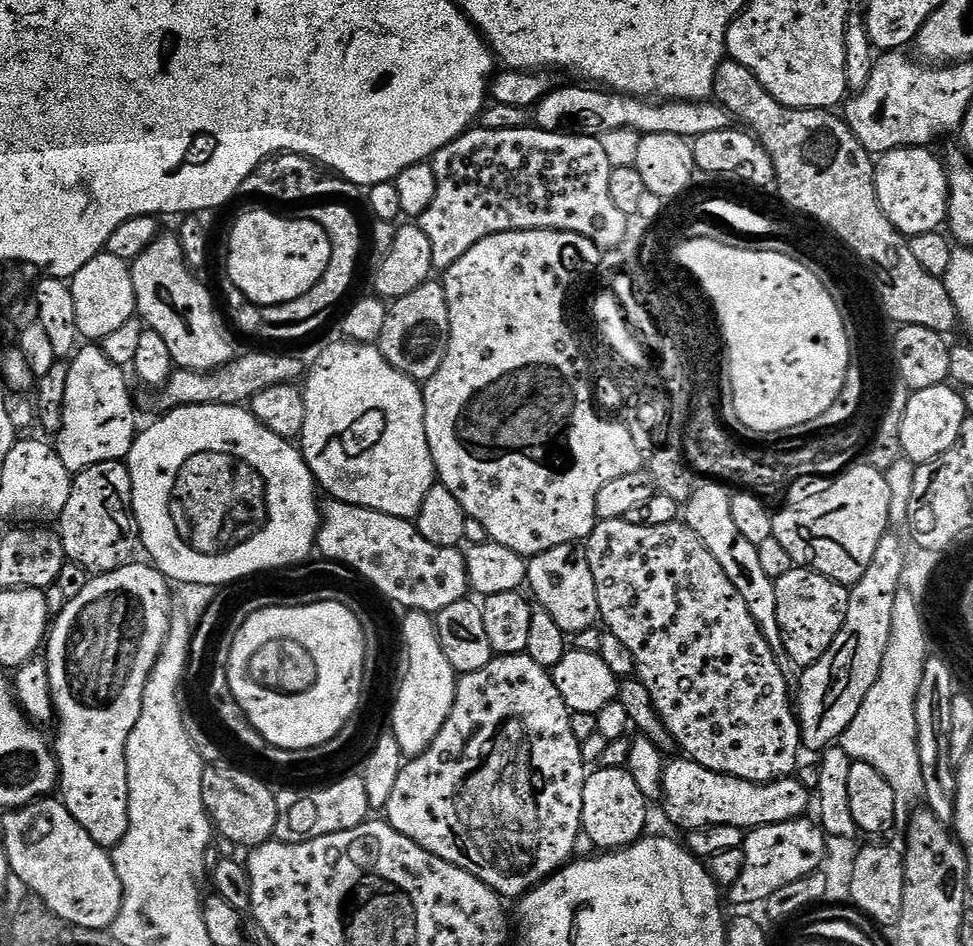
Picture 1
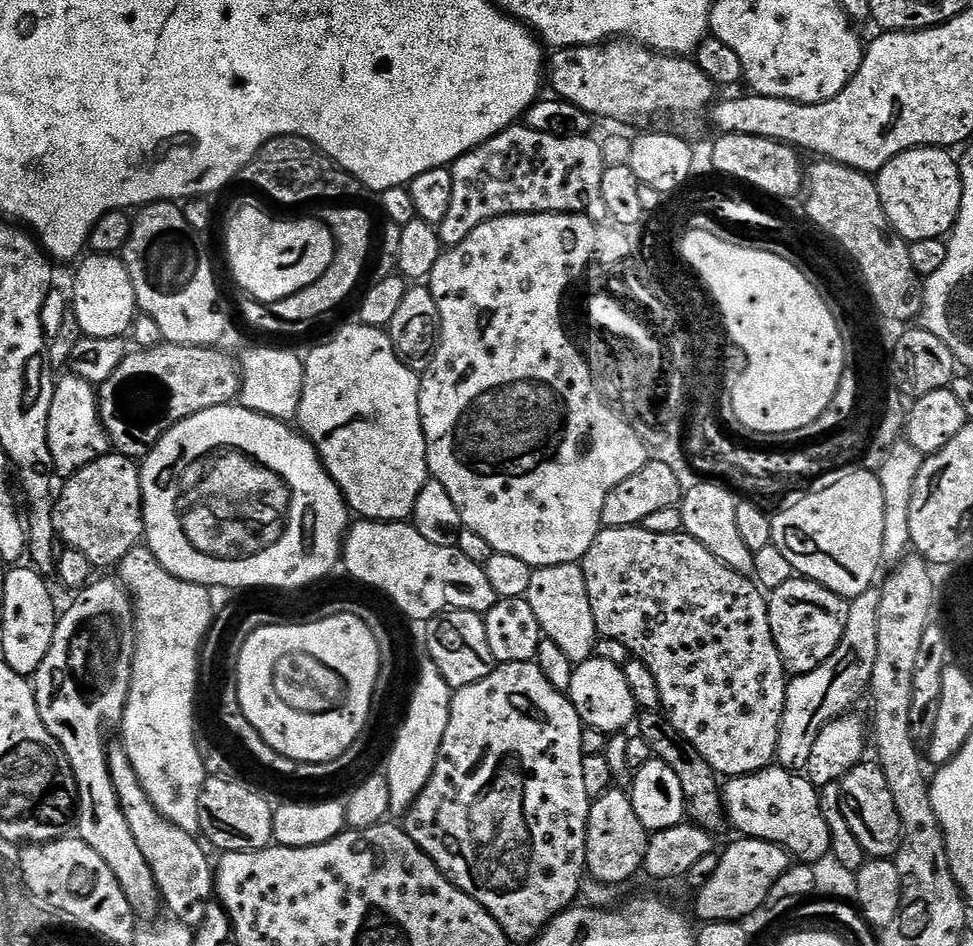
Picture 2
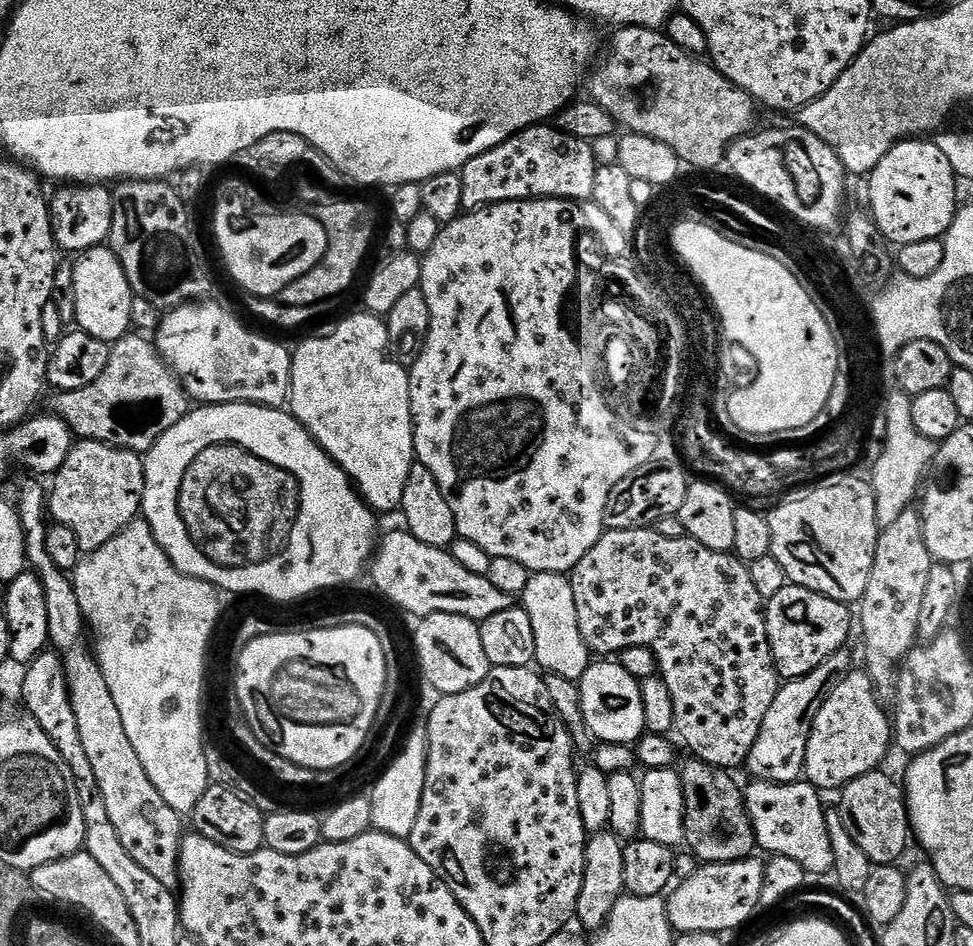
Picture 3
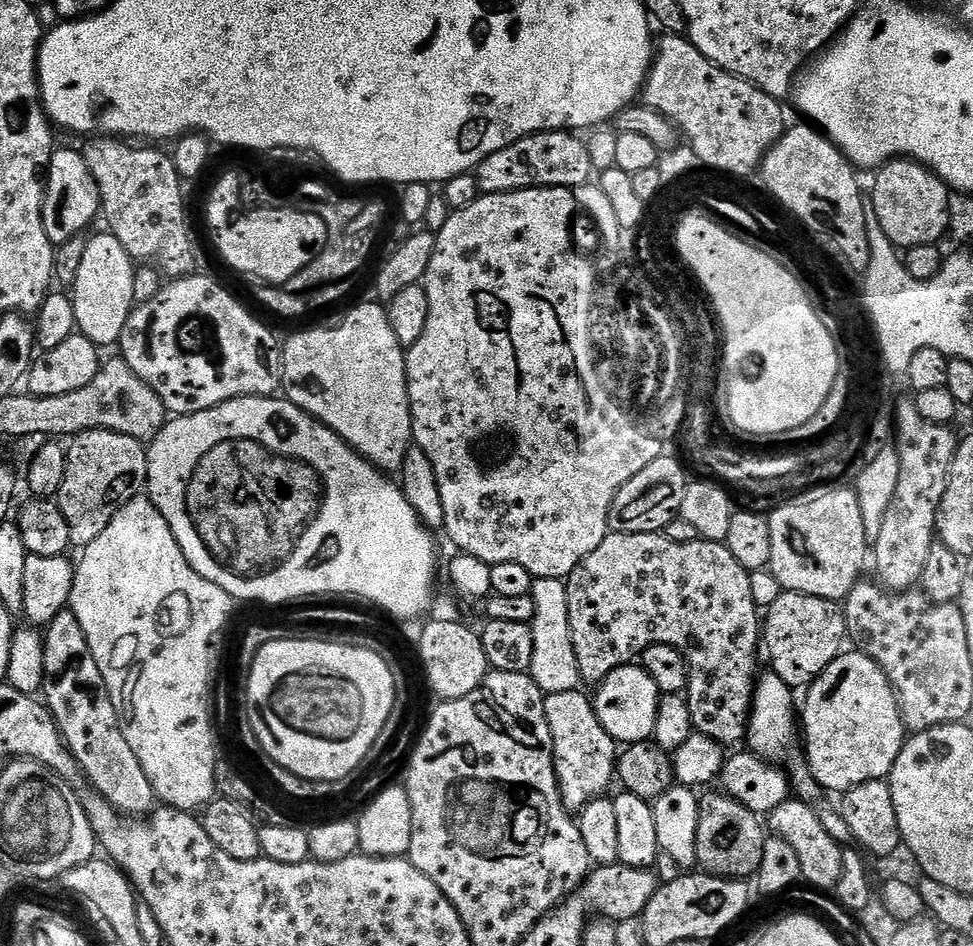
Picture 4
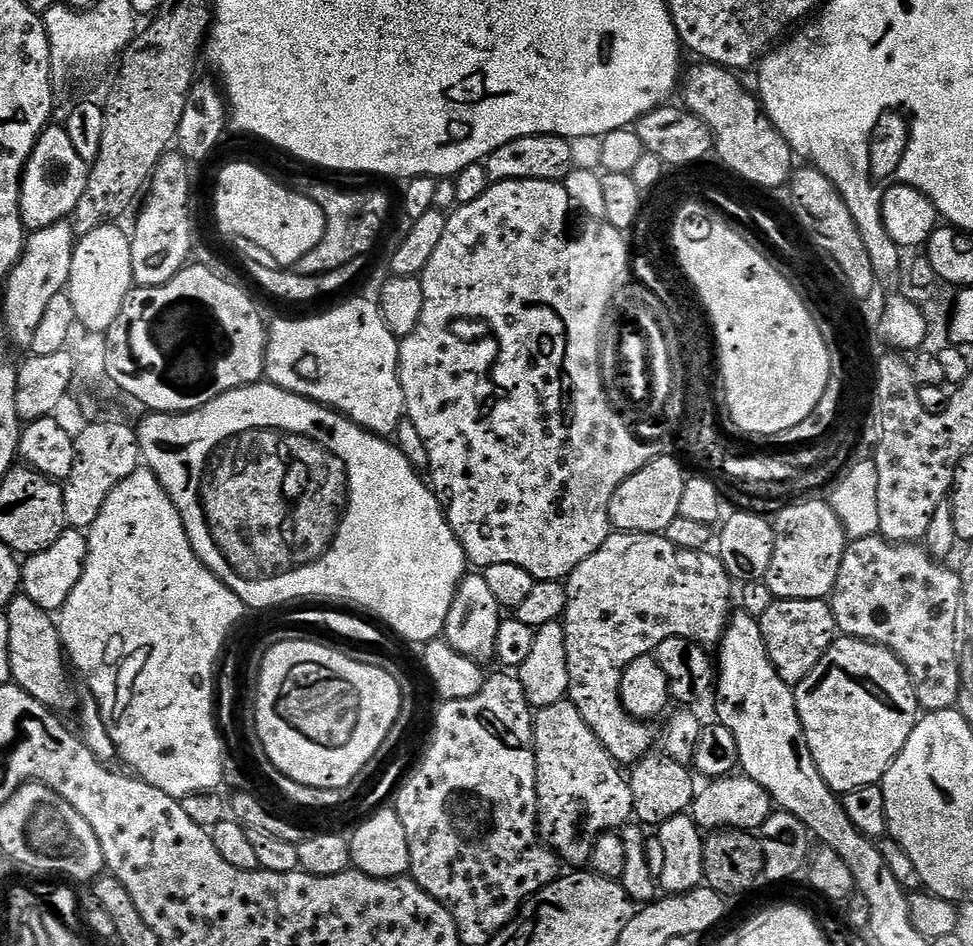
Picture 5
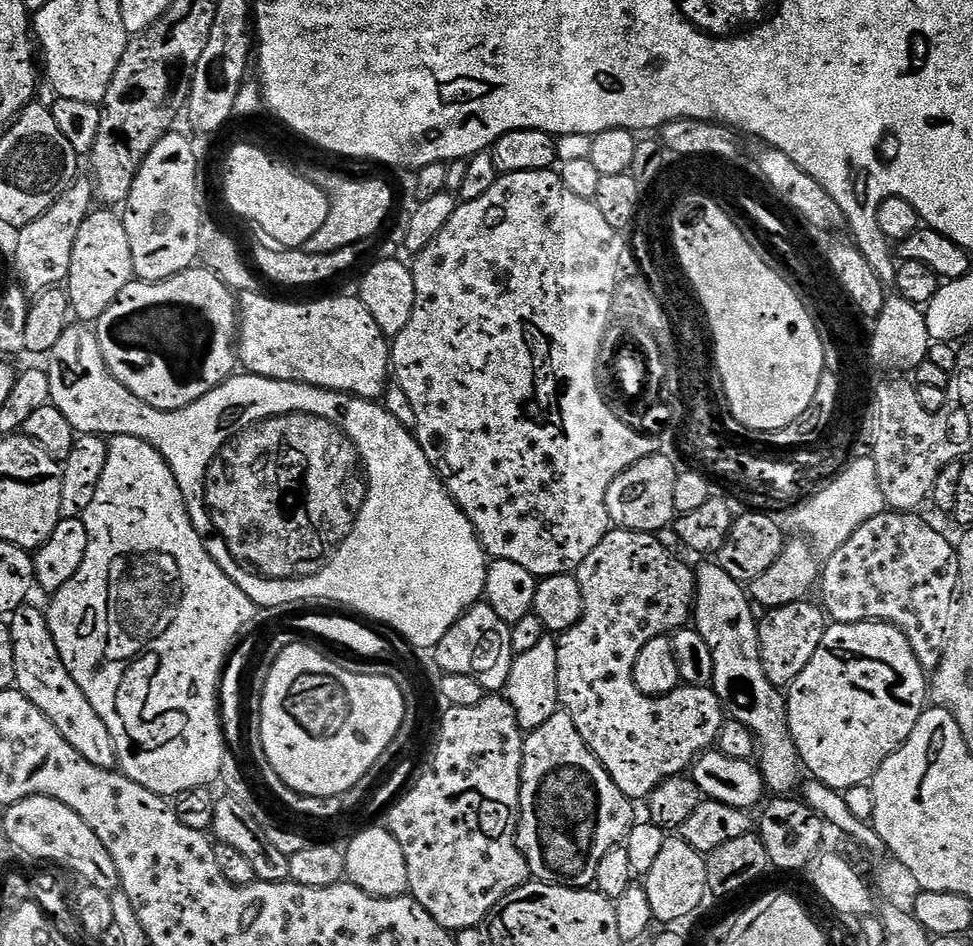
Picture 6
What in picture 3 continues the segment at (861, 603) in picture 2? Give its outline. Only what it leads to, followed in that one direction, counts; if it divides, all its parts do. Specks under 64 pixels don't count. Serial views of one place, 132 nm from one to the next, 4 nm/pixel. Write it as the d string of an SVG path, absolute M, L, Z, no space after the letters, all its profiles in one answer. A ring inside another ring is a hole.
M841 650L810 674L781 683L774 703L770 705L770 710L766 710L766 718L762 718L762 730L758 730L758 738L748 755L746 771L749 772L749 777L769 780L775 784L794 784L803 777L806 746L810 742L814 718L818 718L822 702L826 702L834 686L838 686L841 678L847 676L853 668L851 654L848 650Z

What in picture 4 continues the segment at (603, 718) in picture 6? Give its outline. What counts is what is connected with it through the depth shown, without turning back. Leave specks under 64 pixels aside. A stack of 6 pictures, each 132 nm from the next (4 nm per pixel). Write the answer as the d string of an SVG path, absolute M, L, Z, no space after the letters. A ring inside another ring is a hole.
M609 531L608 537L586 558L582 558L580 565L566 577L568 586L568 605L570 606L570 630L574 638L574 654L578 654L578 670L580 679L585 685L599 686L614 670L618 670L624 664L631 664L641 655L643 649L651 644L665 644L674 646L684 656L688 663L688 686L686 695L688 698L688 713L692 719L691 727L697 732L714 738L725 746L731 746L745 739L748 734L748 714L752 710L752 692L756 688L758 679L758 667L756 668L756 655L760 652L760 616L754 598L750 591L750 572L730 554L727 543L718 540L698 539L694 542L674 542L663 532L629 532Z

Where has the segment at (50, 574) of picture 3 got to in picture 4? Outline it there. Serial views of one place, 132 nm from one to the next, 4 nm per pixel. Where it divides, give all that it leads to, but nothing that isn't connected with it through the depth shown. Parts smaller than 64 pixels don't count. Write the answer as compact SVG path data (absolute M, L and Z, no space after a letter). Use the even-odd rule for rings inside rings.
M65 610L46 625L42 635L42 700L52 713L52 719L60 729L60 737L75 758L83 779L106 798L106 802L113 804L117 812L143 817L153 811L158 797L150 778L146 778L146 770L142 770L142 762L138 762L134 750L130 750L130 742L126 742L126 734L122 734L110 690L106 690L102 670L98 670L98 662L94 662L94 654L90 654L90 642L86 642L86 634L82 634L82 625L70 610Z

